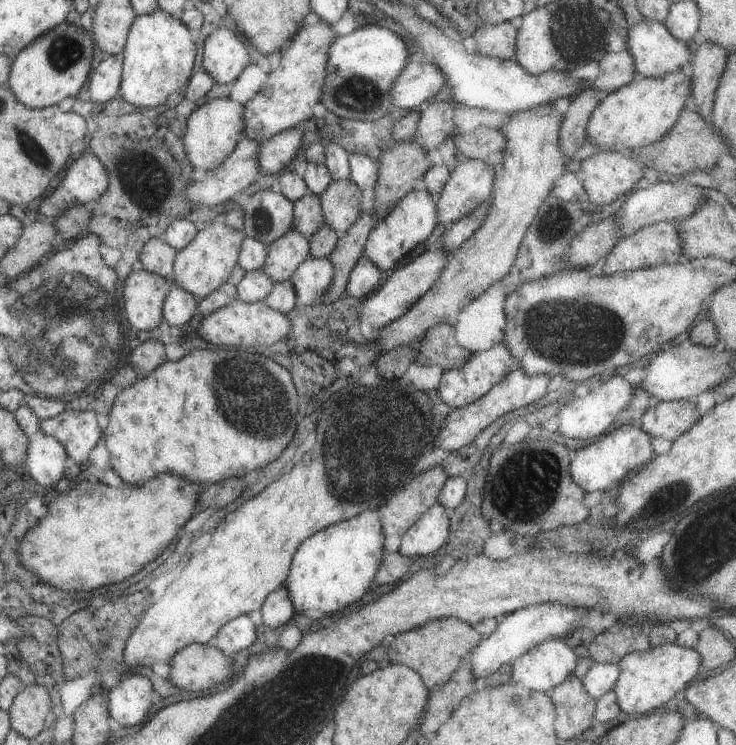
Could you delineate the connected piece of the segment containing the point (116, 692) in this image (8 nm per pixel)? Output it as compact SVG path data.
M134 671L125 674L111 690L105 692L107 714L120 726L141 724L151 707L152 684L143 675Z

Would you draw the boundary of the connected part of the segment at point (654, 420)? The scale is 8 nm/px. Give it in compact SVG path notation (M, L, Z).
M659 401L645 409L639 428L650 437L661 437L672 441L691 428L699 418L694 401Z

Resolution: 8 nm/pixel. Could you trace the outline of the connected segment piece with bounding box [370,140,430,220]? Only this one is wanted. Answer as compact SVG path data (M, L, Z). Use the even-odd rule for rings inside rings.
M412 140L394 143L385 149L377 160L377 182L373 187L373 210L375 217L380 220L393 208L400 198L403 198L413 188L413 182L421 178L429 168L430 162L425 148L421 148Z

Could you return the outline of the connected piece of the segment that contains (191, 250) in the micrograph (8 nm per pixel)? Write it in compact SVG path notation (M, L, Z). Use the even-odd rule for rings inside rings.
M233 206L225 214L225 222L217 223L215 220L205 226L203 230L197 231L193 240L177 251L172 262L170 279L177 288L187 292L201 300L211 294L220 284L226 281L229 272L237 264L237 256L241 240L245 237L242 233L243 215L241 207Z

